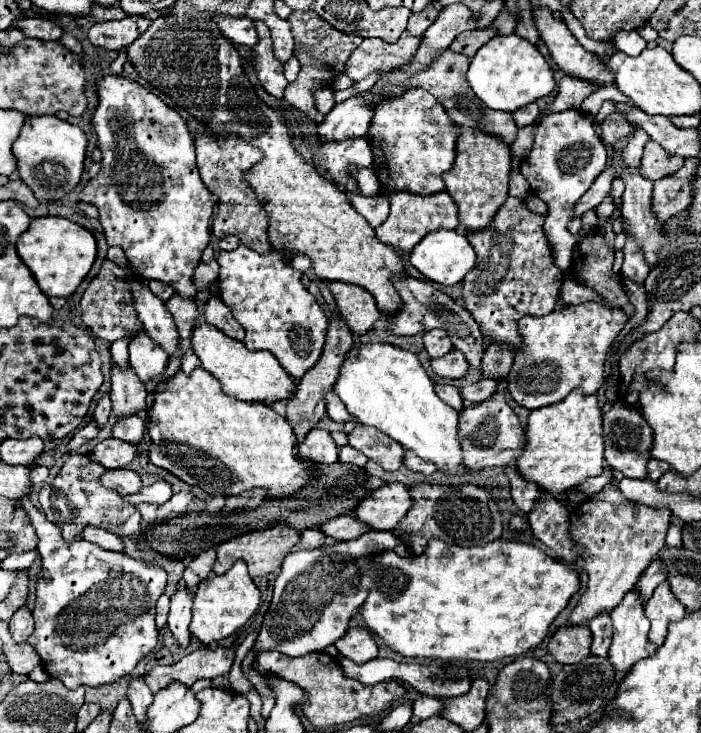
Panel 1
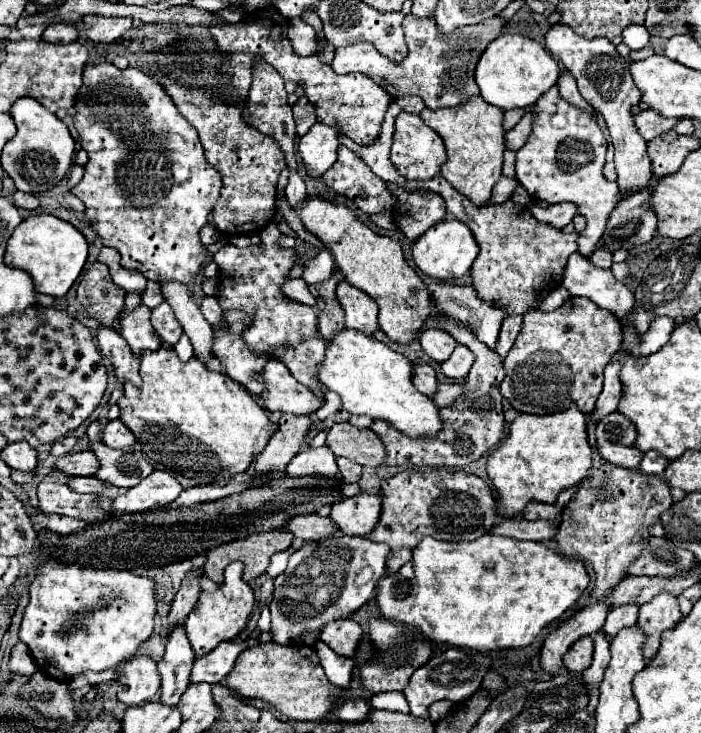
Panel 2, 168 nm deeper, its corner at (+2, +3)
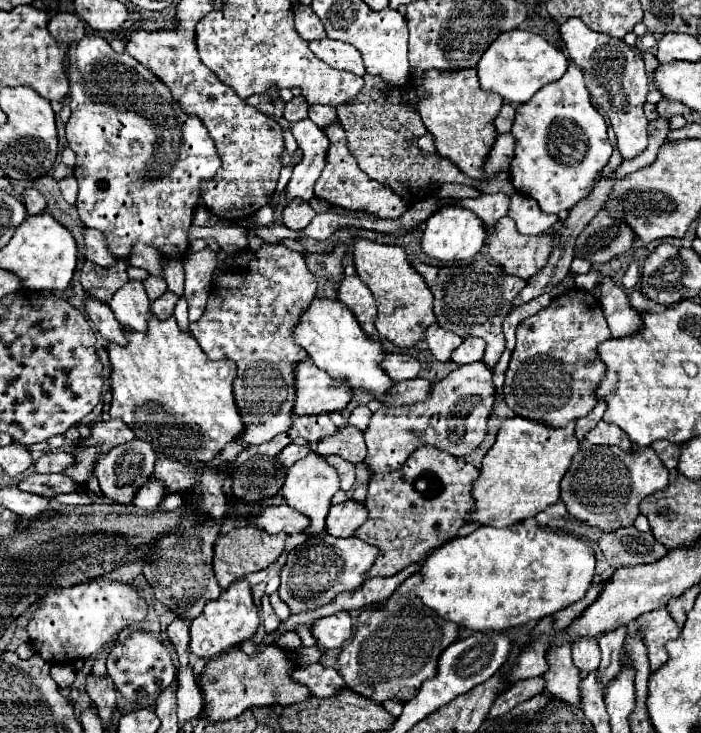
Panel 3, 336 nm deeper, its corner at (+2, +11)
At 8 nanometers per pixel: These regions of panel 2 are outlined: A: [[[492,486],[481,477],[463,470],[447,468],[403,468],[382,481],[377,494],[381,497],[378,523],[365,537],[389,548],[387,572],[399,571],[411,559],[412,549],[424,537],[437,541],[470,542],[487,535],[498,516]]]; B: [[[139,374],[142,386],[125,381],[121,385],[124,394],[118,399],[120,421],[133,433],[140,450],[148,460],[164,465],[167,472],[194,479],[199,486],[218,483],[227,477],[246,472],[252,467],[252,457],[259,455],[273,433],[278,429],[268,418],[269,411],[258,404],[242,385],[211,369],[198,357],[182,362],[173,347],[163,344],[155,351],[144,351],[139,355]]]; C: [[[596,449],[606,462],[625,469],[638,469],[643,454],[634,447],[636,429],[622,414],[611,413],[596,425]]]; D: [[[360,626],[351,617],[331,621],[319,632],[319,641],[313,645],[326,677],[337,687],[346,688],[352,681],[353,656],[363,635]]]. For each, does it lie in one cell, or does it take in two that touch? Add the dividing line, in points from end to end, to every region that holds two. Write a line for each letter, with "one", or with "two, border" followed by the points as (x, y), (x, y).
A: one
B: one
C: one
D: two, border (319, 640), (338, 654), (352, 658)

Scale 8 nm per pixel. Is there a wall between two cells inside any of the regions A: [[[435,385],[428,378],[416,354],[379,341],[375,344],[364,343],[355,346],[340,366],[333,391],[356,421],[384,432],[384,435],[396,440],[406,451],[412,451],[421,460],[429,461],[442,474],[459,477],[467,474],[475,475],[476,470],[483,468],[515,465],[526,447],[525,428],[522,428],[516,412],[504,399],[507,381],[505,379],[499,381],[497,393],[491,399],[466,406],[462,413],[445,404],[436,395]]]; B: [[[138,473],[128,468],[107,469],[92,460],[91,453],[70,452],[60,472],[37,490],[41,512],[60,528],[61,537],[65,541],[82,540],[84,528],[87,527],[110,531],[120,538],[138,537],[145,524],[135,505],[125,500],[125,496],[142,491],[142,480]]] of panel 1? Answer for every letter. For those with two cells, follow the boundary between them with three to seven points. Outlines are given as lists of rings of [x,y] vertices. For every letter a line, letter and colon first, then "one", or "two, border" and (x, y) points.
A: two, border (459, 413), (458, 431), (462, 445), (462, 458), (468, 467), (475, 470)
B: two, border (107, 469), (101, 475), (100, 480), (107, 487), (113, 487), (124, 497)

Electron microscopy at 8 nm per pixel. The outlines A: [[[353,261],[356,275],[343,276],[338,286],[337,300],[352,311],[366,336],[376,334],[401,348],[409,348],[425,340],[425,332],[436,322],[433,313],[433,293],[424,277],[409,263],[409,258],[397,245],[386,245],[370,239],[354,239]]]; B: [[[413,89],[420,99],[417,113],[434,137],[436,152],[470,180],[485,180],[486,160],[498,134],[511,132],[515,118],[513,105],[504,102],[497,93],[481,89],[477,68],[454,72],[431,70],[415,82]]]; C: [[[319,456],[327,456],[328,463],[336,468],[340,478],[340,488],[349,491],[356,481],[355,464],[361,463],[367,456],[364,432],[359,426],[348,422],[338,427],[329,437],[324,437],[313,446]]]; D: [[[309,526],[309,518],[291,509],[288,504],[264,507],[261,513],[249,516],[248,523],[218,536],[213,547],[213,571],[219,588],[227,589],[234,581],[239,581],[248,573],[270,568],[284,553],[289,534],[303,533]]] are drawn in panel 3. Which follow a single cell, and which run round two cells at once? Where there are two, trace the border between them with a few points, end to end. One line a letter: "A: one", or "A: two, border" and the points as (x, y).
A: two, border (357, 273), (357, 276), (369, 289), (375, 302), (376, 318), (374, 326), (376, 333)
B: two, border (504, 102), (493, 120), (495, 130), (498, 133)
C: two, border (327, 456), (338, 455), (354, 464)
D: two, border (248, 523), (252, 522), (270, 533), (286, 532), (288, 534)

